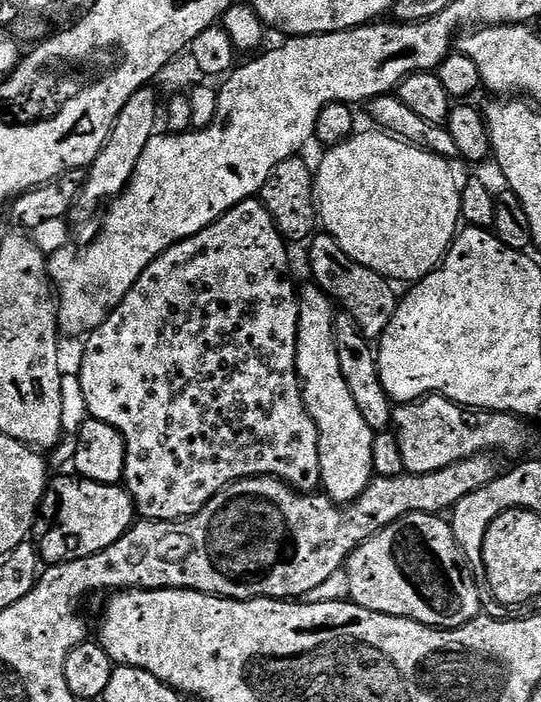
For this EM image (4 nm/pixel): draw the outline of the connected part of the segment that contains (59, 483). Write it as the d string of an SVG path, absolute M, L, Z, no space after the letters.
M53 475L49 479L40 510L36 513L34 545L41 561L48 566L90 558L90 554L114 546L137 519L134 502L120 484L99 484L72 476Z

